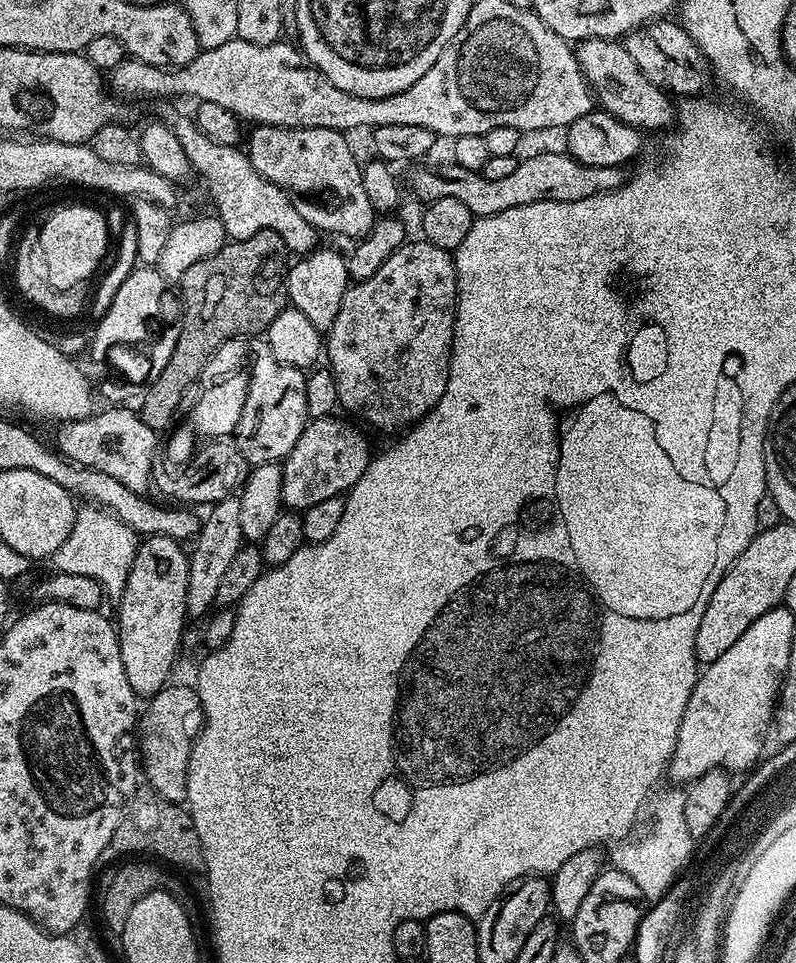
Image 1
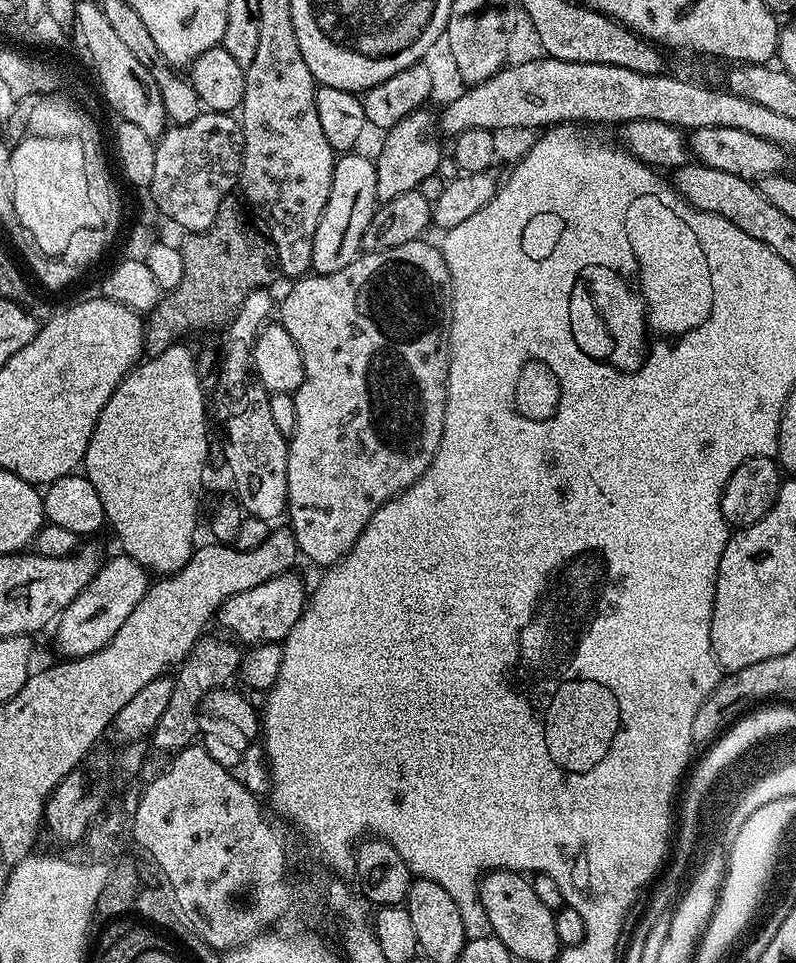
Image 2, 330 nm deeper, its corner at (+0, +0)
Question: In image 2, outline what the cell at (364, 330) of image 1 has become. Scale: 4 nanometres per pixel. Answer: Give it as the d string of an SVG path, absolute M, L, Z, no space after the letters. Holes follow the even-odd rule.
M421 238L406 242L406 246L394 246L390 250L364 252L351 260L342 270L334 274L301 276L296 284L278 304L278 322L294 338L294 343L302 354L304 377L302 386L294 394L296 402L296 425L288 440L288 506L286 524L292 529L296 546L301 557L316 564L331 566L351 550L354 542L366 530L370 518L388 500L405 492L434 462L434 454L442 442L442 426L446 418L446 398L448 397L448 325L452 303L452 283L446 270L444 254L435 243L427 244Z

